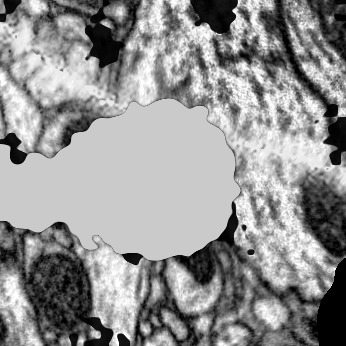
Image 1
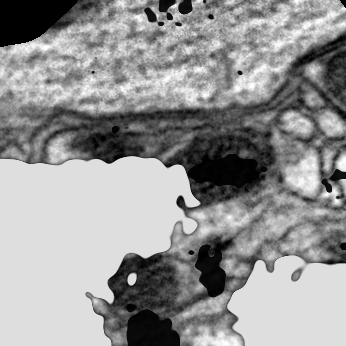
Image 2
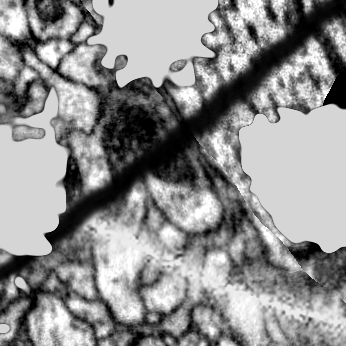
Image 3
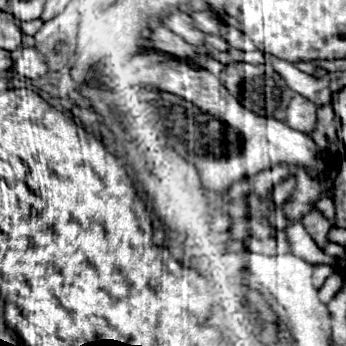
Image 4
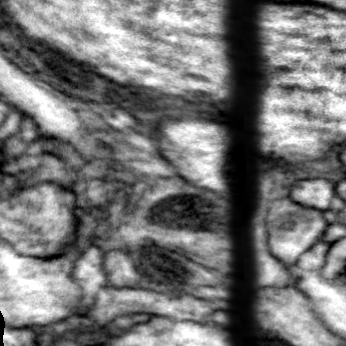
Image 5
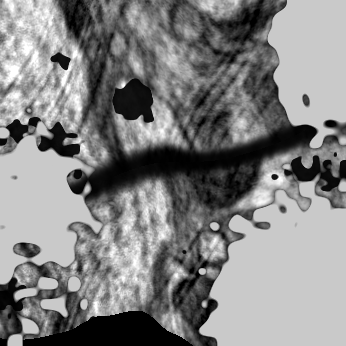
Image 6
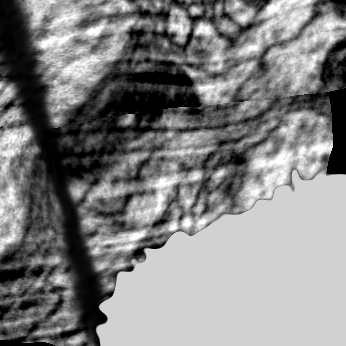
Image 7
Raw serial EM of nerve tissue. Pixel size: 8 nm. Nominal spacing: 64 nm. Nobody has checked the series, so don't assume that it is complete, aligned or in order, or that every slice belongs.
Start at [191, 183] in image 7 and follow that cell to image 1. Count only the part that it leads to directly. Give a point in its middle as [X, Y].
[24, 121]

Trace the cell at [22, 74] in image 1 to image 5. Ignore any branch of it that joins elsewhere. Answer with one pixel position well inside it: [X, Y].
[311, 259]

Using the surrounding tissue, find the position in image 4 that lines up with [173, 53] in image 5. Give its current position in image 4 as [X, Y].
[142, 287]

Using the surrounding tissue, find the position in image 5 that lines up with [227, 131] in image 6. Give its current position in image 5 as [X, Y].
[198, 227]

